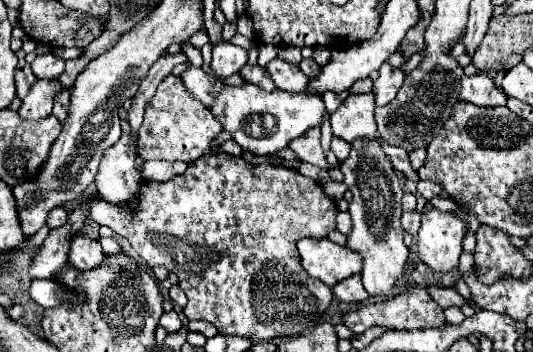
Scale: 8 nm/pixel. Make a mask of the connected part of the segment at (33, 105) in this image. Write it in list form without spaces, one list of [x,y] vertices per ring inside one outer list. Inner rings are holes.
[[[36,80],[36,84],[30,88],[26,98],[22,100],[18,114],[26,120],[40,120],[40,118],[50,116],[54,98],[64,88],[58,82],[60,80]]]

